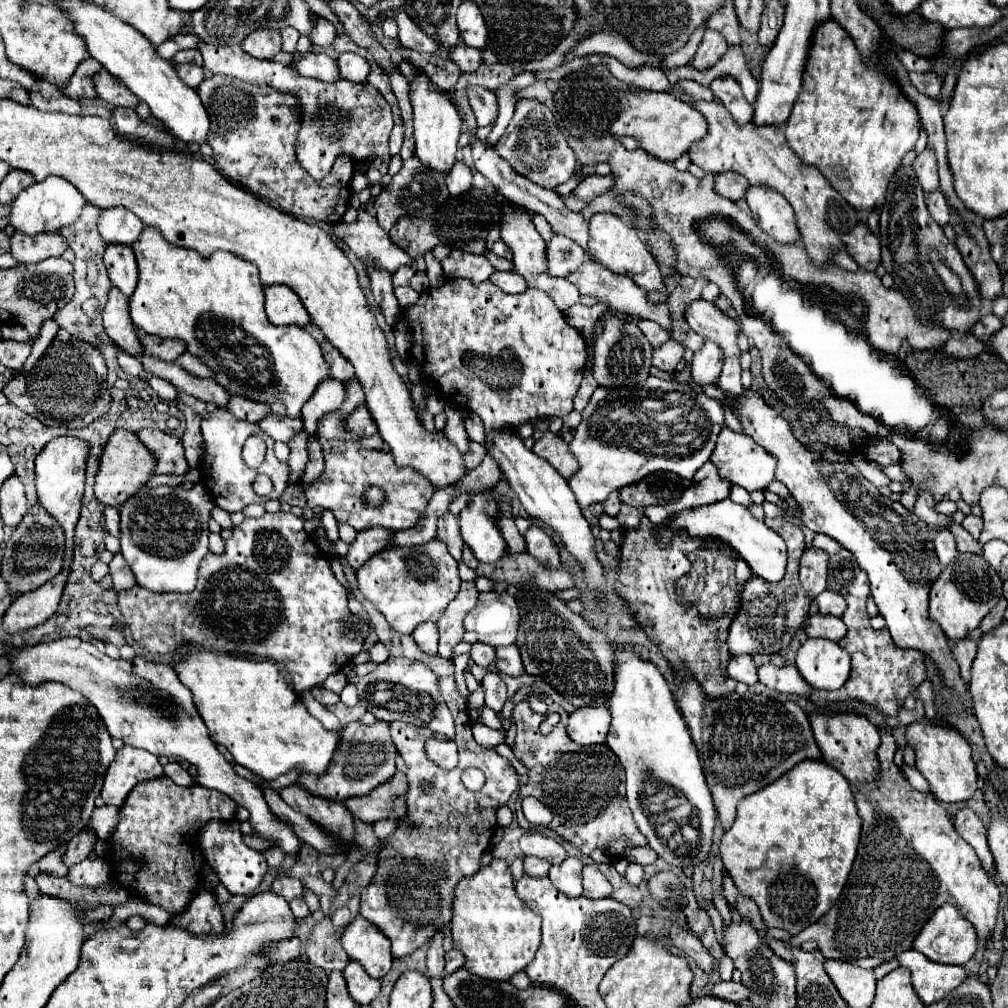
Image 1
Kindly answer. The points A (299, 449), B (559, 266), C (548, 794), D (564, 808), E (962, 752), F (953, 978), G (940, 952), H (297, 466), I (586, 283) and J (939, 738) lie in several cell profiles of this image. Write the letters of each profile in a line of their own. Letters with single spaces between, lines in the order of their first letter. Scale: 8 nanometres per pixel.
A H
B
C D
E J
F
G
I

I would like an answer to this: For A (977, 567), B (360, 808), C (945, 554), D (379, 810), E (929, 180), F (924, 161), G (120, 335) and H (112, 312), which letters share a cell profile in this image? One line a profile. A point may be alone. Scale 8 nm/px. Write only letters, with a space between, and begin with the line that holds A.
A
B D
C
E F
G H

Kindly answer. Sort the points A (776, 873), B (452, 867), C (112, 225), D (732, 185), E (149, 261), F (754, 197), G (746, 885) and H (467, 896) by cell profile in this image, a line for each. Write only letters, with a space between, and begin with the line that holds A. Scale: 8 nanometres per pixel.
A G
B
C
D
E
F
H

